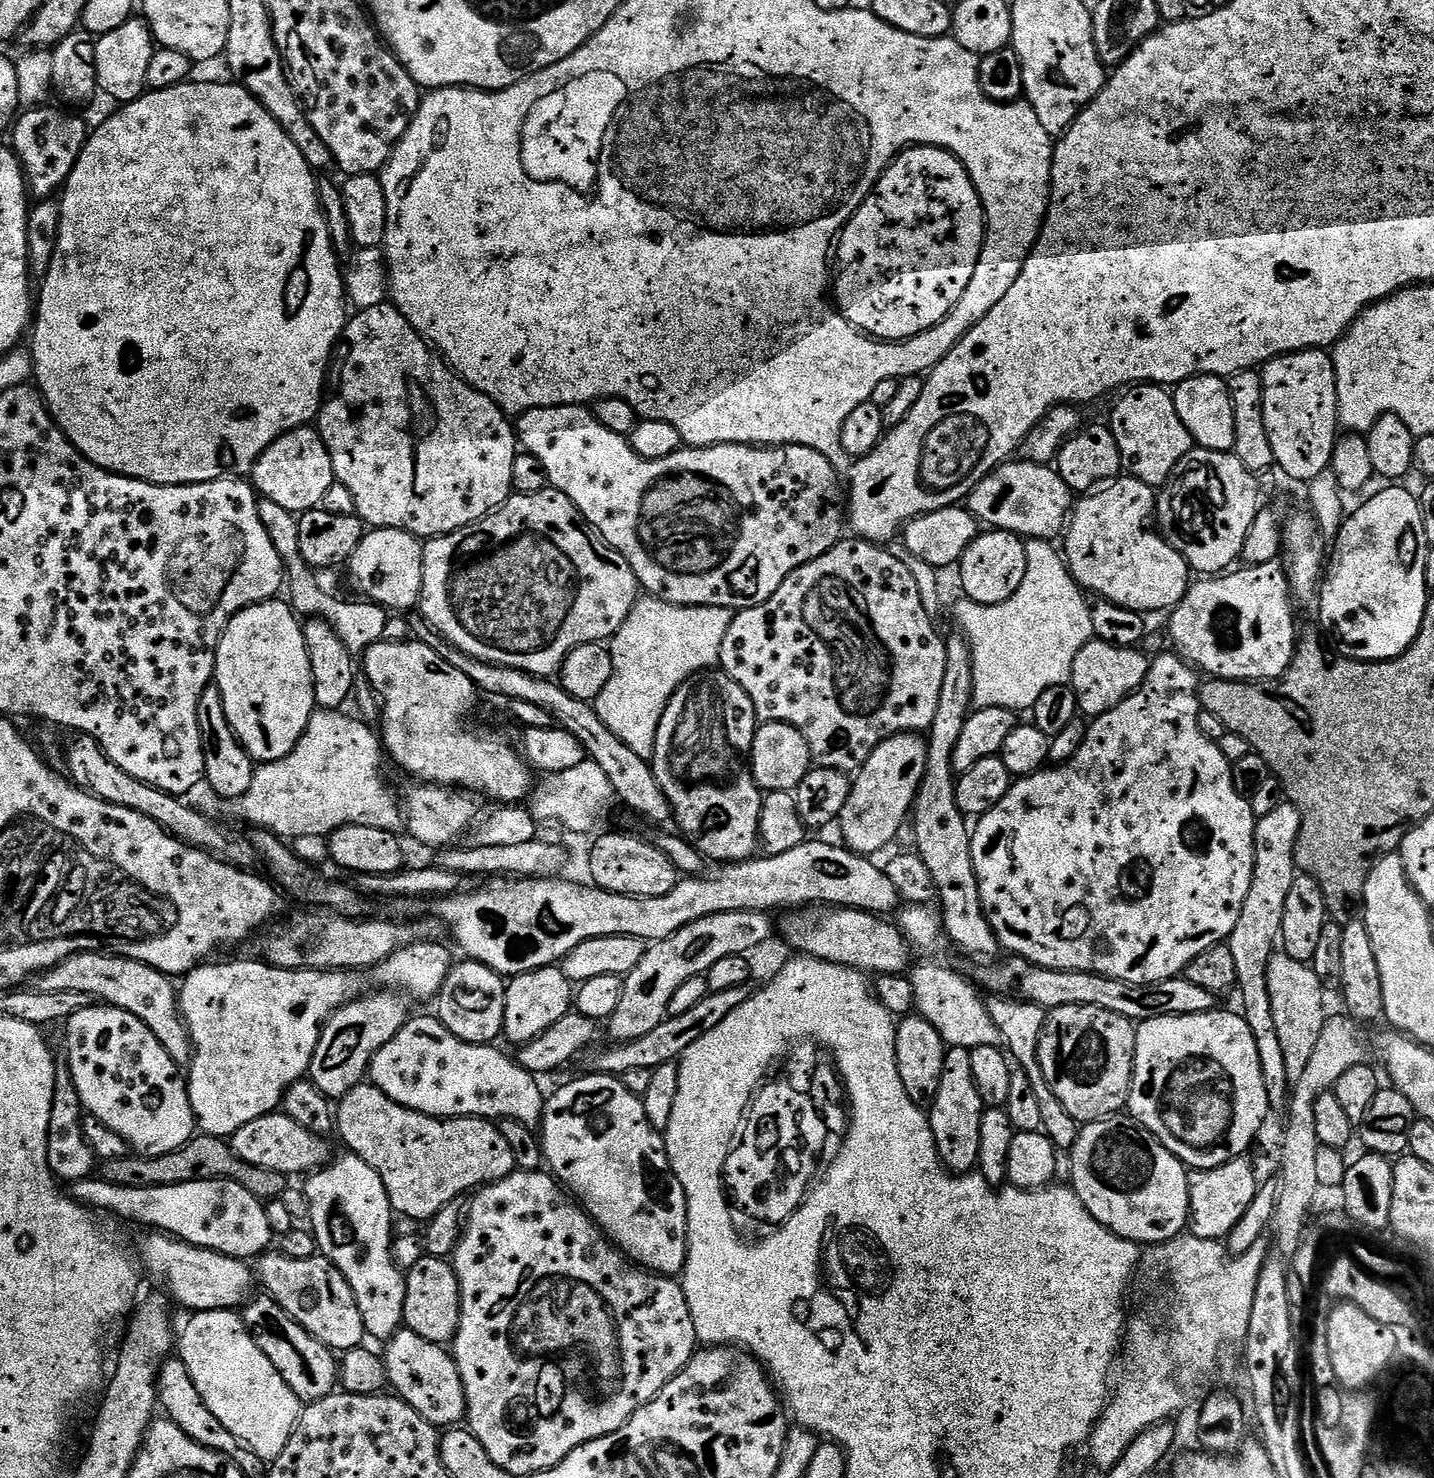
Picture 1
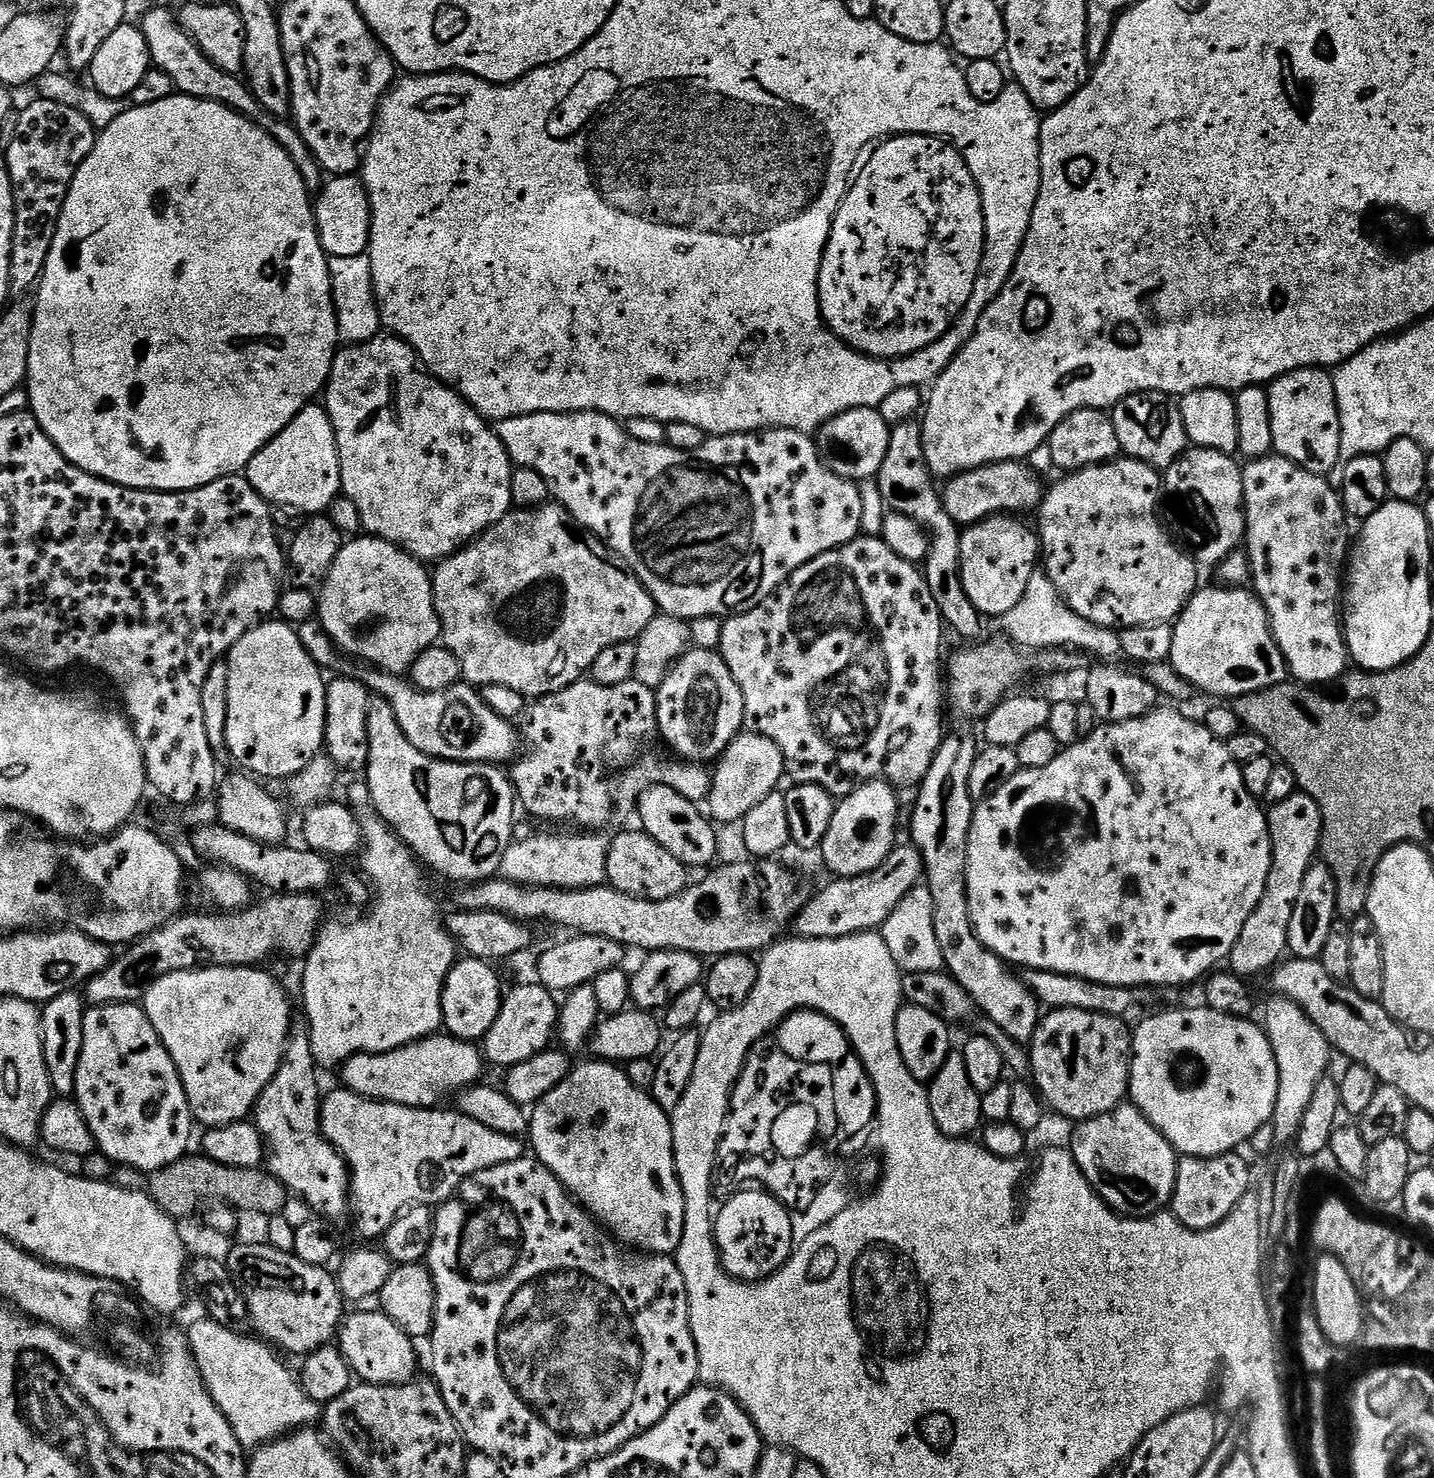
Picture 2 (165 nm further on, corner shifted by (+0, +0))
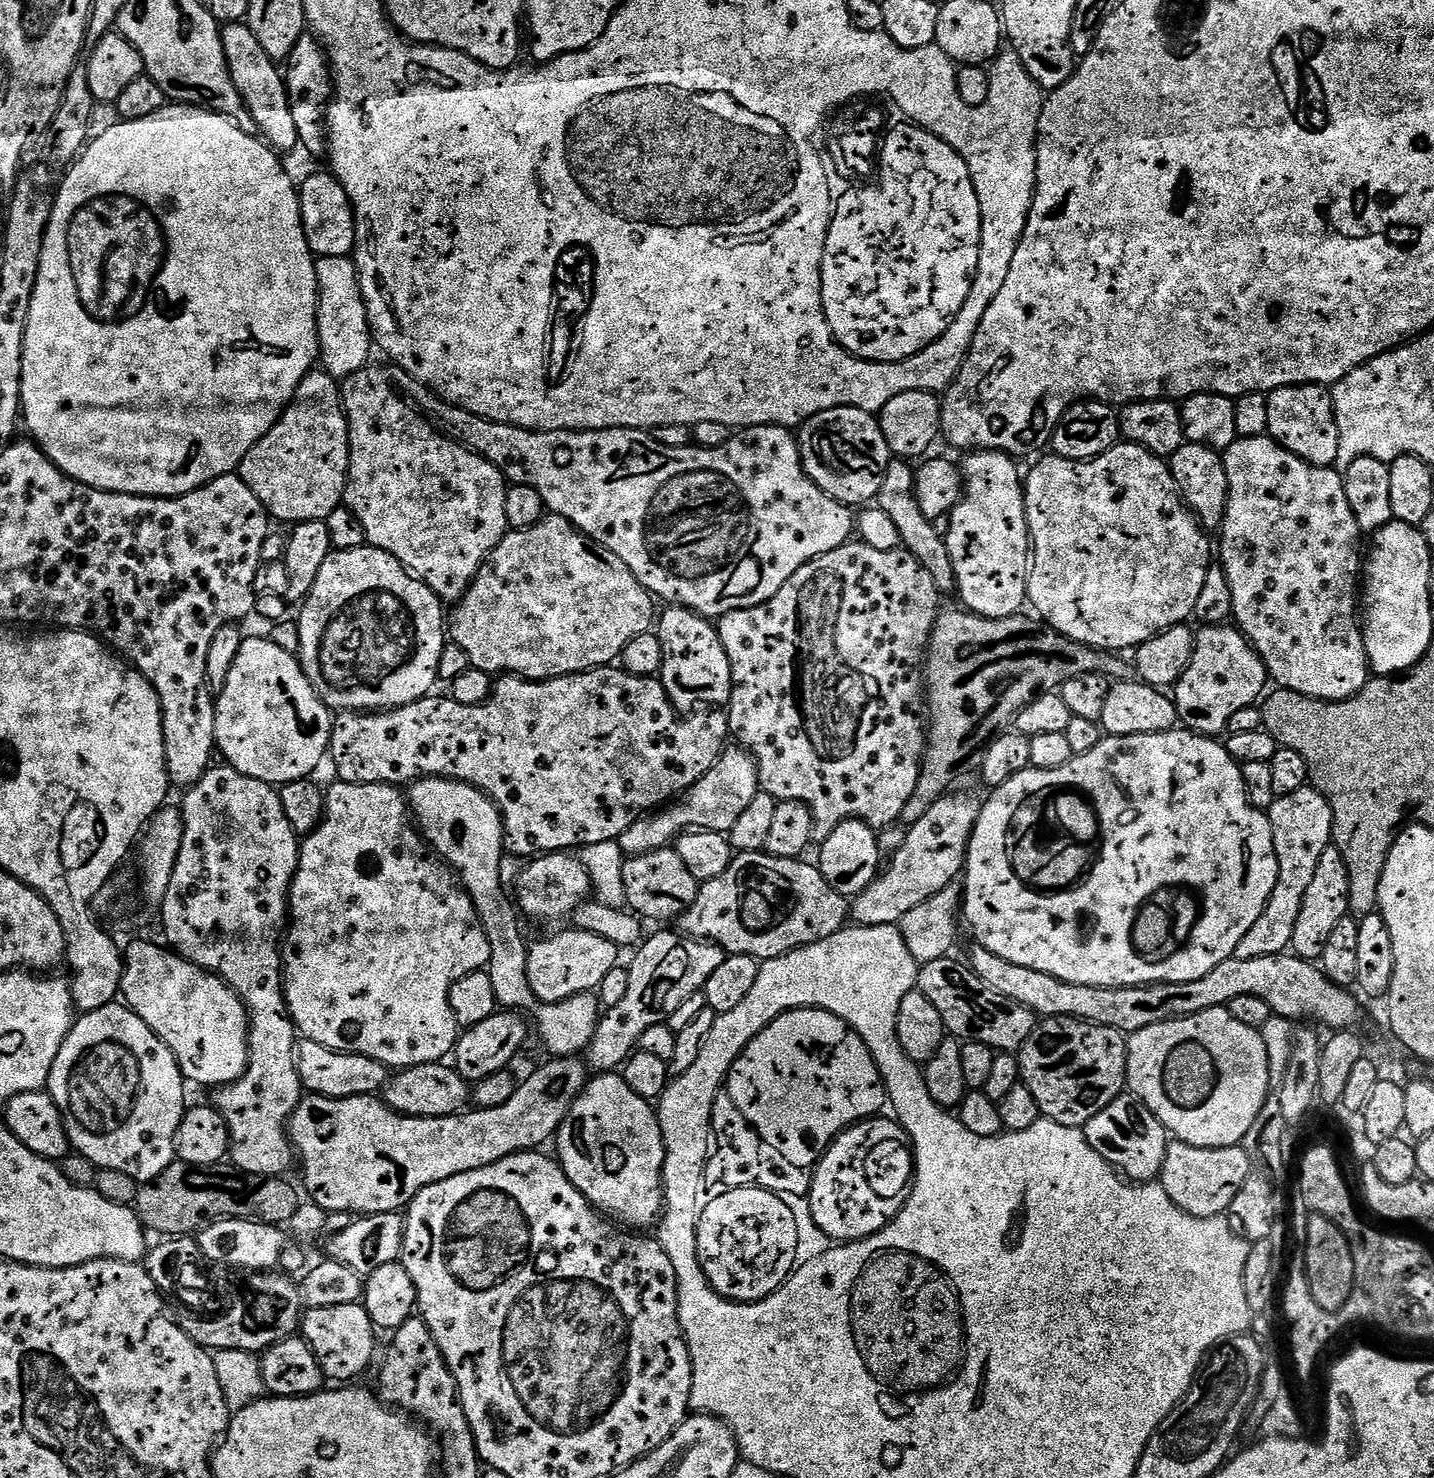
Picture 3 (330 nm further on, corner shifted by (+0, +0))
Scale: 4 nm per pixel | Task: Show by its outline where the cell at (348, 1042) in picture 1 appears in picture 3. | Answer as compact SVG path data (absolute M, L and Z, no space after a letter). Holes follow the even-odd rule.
M336 782L336 785L332 789L327 789L324 798L323 819L321 819L320 825L310 835L303 837L300 846L300 864L296 868L296 873L292 879L290 923L286 929L286 943L283 945L282 955L284 957L284 997L288 1000L288 1015L291 1016L293 1024L296 1025L299 1035L303 1039L313 1040L322 1046L332 1048L335 1052L353 1052L359 1056L374 1058L378 1062L387 1064L389 1069L392 1070L413 1068L419 1064L434 1064L453 1055L458 1039L458 1025L454 1018L454 1010L450 1010L450 990L452 989L452 983L456 980L466 978L466 974L487 969L488 963L491 962L490 942L488 941L484 925L479 920L479 914L476 912L474 902L462 887L451 865L433 851L431 845L422 835L420 828L414 823L414 816L410 811L409 801L406 799L405 793L399 787L390 784L345 784L343 782Z

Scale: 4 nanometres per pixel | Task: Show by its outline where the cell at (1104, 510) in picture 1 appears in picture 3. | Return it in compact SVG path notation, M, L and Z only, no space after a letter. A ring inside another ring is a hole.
M1118 442L1110 450L1106 450L1106 454L1102 454L1093 460L1067 460L1055 454L1048 454L1045 460L1040 460L1033 466L1029 472L1026 472L1026 479L1024 480L1024 505L1026 506L1026 518L1028 519L1028 534L1030 537L1030 571L1028 573L1028 598L1027 603L1033 604L1036 607L1035 615L1039 617L1043 623L1047 624L1056 632L1061 632L1066 638L1070 638L1074 642L1082 642L1086 646L1094 646L1100 648L1103 652L1110 652L1113 654L1123 653L1123 648L1135 650L1144 644L1152 636L1157 636L1159 632L1166 628L1173 628L1175 624L1183 624L1193 619L1192 611L1194 605L1198 602L1198 593L1202 591L1202 586L1206 583L1206 574L1208 569L1214 564L1214 544L1208 541L1209 533L1201 528L1200 521L1188 511L1188 505L1185 504L1183 496L1177 488L1174 478L1172 477L1171 467L1161 457L1156 456L1150 450L1146 450L1137 444L1130 444L1127 442Z

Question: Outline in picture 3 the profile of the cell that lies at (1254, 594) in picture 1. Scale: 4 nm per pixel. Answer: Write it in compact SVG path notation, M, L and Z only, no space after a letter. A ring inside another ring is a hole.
M1228 624L1201 627L1196 632L1190 666L1186 666L1182 678L1174 686L1179 723L1200 736L1219 737L1219 732L1227 729L1230 718L1234 718L1238 710L1253 707L1265 695L1267 684L1270 684L1270 677L1266 666L1239 628Z

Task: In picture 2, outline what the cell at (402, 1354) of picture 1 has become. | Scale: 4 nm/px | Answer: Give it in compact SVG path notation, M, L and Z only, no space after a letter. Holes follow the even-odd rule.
M383 1310L345 1315L338 1333L340 1355L352 1369L355 1379L365 1384L407 1384L417 1375L416 1348L413 1337L407 1336Z

